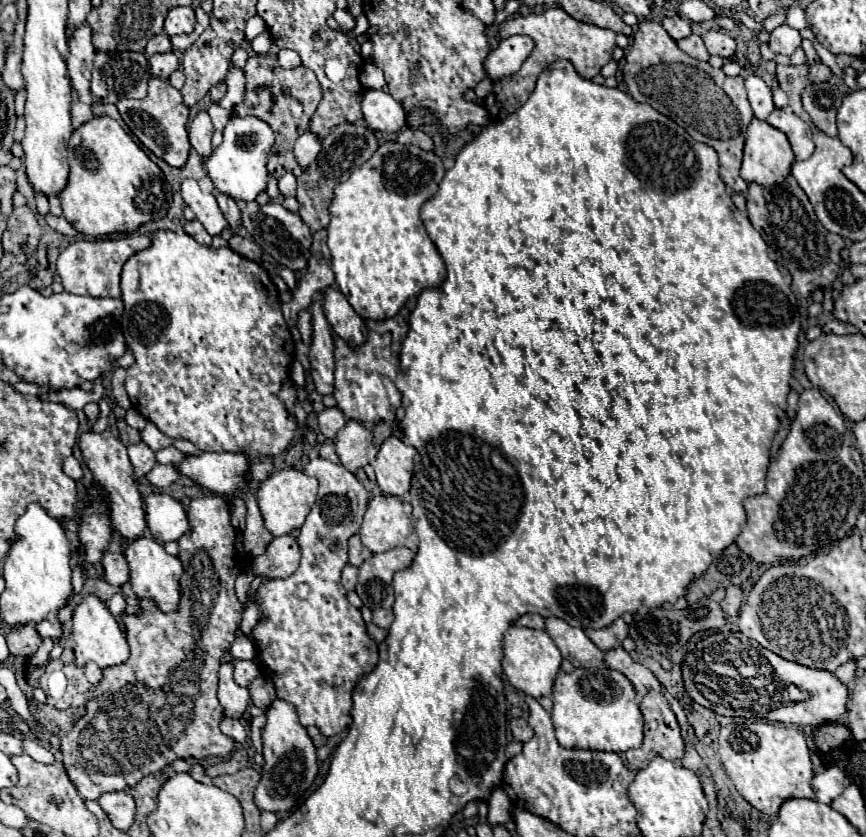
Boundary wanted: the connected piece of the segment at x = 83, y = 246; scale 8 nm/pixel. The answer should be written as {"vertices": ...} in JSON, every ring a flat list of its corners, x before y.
{"vertices":[[134,232,124,238,106,238,106,240,76,240,72,242,56,262,58,276,66,292,86,294,92,298,120,298,120,272,124,262,150,246,150,238]]}

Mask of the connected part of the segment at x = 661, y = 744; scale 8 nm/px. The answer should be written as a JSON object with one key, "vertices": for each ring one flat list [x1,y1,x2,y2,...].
{"vertices":[[650,690,640,702,640,710,644,716,644,742,640,748,626,752,630,768,642,770,652,762,654,756,680,760,684,756,684,742,676,716,666,698,660,692]]}

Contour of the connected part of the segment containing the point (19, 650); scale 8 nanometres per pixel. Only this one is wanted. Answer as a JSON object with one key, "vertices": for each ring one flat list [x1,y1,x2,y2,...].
{"vertices":[[24,624,24,626,12,628,10,634,6,636,6,640,8,640,8,650,14,656,24,656,24,658,32,656,38,650,40,642,42,642,42,638,36,632,34,624]]}

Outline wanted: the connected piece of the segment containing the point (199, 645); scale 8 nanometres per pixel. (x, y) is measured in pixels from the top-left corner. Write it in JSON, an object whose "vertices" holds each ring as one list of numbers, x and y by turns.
{"vertices":[[194,498,188,508,188,522,190,532,178,540,180,560,186,562,186,572,180,578,180,602,176,610,162,612,150,598,142,598,138,614,122,614,130,656,124,664,104,670,104,678,94,690,96,698,86,704,84,718,62,738,62,762,82,800,98,800,104,792,126,790,126,786,134,786,144,776,162,770,176,758,228,758,234,748,234,740,218,728,224,710,216,698,216,688,220,656,230,650,236,640,234,632,242,620,242,604,234,594,234,580,242,568,248,568,250,556,244,552,242,534,230,524,230,506,224,498]]}

